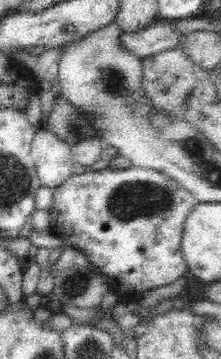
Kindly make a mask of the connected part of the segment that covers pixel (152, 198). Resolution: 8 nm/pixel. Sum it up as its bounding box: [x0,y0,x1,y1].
[49,166,198,303]

